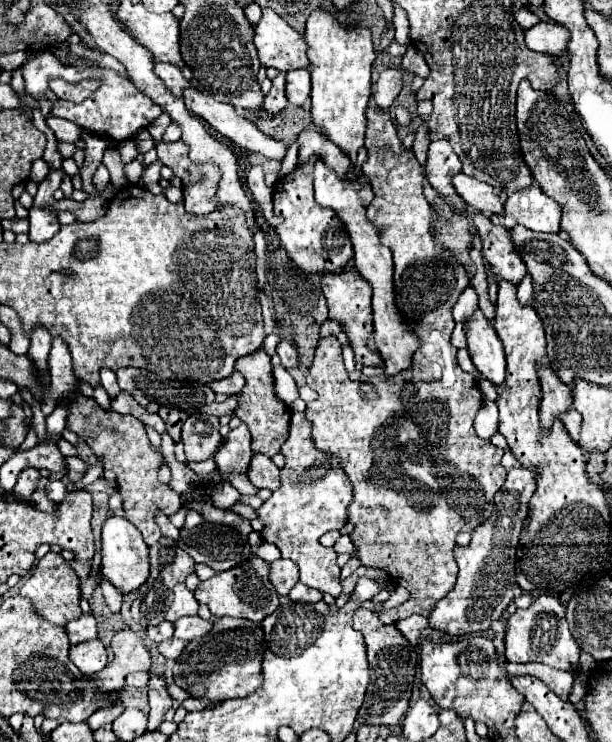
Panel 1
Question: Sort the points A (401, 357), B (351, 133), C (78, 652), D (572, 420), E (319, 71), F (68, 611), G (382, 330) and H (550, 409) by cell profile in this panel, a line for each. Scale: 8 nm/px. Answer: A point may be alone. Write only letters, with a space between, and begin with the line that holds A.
A G
B E
C
D
F
H

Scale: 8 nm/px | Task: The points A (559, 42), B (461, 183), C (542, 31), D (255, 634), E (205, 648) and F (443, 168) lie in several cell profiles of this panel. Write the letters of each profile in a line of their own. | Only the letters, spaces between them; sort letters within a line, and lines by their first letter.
A C
B
D E
F

